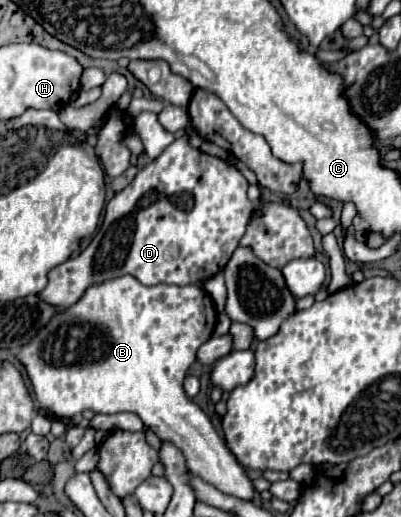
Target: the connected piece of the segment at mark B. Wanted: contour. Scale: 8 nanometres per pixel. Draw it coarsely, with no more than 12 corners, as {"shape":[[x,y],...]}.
{"shape":[[197,285],[89,287],[19,351],[43,409],[137,413],[231,497],[255,485],[183,379]]}

